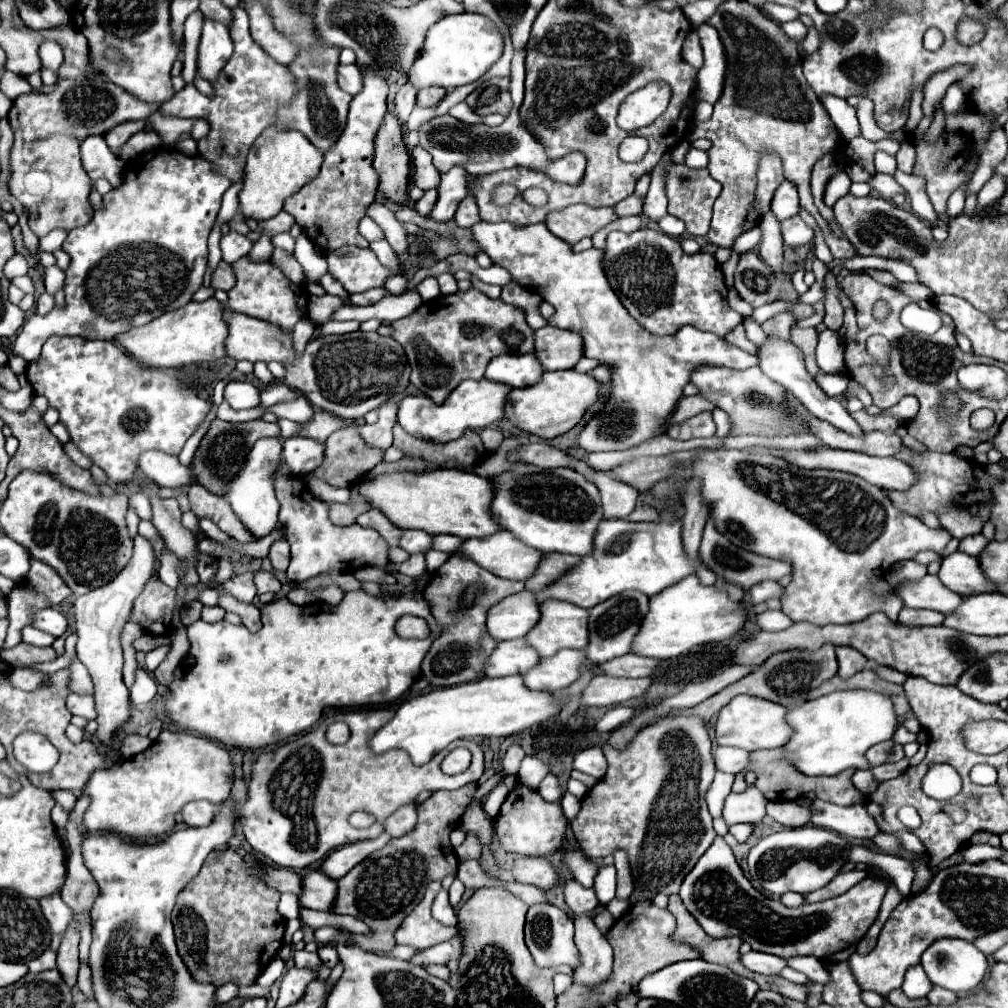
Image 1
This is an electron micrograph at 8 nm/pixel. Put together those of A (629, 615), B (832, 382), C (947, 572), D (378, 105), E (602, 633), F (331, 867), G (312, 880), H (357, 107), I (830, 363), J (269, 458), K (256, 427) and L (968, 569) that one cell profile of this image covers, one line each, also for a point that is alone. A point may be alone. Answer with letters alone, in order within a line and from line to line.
A E
B
C L
D H
F
G
I
J
K

